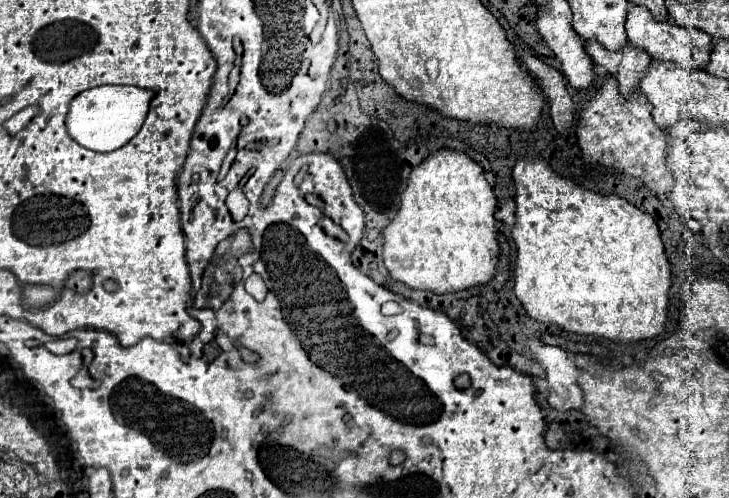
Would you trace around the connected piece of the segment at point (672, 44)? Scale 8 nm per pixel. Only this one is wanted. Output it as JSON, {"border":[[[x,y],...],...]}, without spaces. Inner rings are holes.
{"border":[[[638,4],[628,6],[626,34],[628,34],[628,40],[632,44],[638,44],[638,48],[646,50],[652,58],[672,60],[684,68],[706,68],[706,64],[708,64],[712,38],[706,36],[706,32],[686,28],[686,26],[678,26],[672,22],[660,22],[644,6],[638,6]]]}

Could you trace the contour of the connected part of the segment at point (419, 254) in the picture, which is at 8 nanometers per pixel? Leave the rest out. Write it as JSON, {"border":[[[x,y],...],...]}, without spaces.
{"border":[[[440,148],[430,152],[418,166],[412,168],[408,176],[408,186],[402,192],[398,214],[384,228],[384,266],[390,276],[398,282],[404,282],[416,290],[432,290],[436,294],[458,292],[474,284],[490,282],[500,248],[496,242],[496,220],[494,210],[498,200],[492,186],[484,178],[484,170],[468,154]]]}

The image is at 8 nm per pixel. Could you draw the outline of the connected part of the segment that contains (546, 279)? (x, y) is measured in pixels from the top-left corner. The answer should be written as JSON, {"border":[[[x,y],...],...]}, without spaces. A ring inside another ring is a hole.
{"border":[[[522,158],[514,172],[516,222],[512,238],[516,244],[514,292],[524,310],[540,322],[554,322],[576,334],[594,334],[618,342],[654,338],[664,330],[670,264],[664,254],[656,220],[618,194],[592,192],[574,180],[556,174],[546,158]]]}

